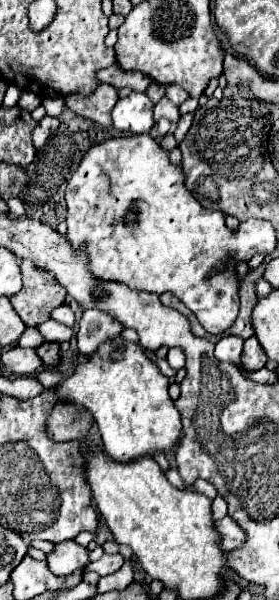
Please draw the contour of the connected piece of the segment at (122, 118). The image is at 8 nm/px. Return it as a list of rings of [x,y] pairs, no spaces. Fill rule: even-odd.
[[[131,92],[127,98],[121,98],[113,108],[113,126],[125,134],[143,134],[149,132],[155,124],[153,120],[153,102],[147,94]]]

